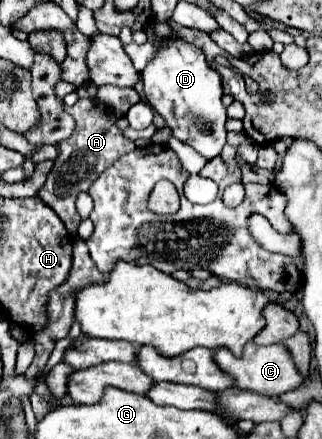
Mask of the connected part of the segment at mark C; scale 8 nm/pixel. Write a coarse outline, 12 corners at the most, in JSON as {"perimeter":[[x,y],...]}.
{"perimeter":[[284,344],[214,350],[236,388],[276,396],[302,384]]}

